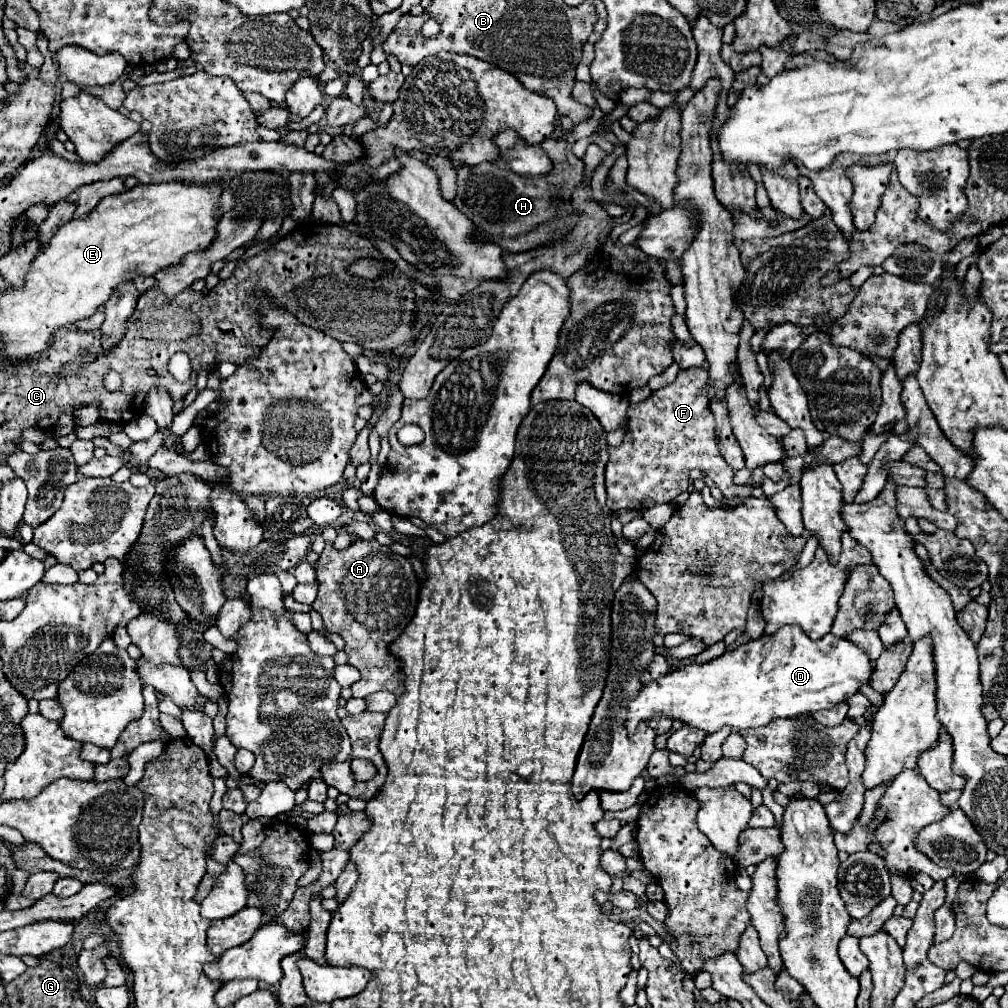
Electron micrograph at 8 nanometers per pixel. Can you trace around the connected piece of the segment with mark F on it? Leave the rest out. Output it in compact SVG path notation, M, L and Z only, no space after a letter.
M688 369L680 371L674 383L668 387L662 387L654 391L646 401L640 401L636 405L630 405L628 415L632 423L628 423L624 441L620 447L610 449L610 461L606 467L606 491L608 491L608 507L612 511L620 509L636 509L644 511L656 503L672 503L682 491L690 485L690 471L700 469L706 477L714 481L714 485L722 491L724 501L730 505L734 501L744 503L752 497L752 485L734 485L732 475L734 469L726 463L718 449L718 437L716 437L716 421L712 411L706 403L706 369Z

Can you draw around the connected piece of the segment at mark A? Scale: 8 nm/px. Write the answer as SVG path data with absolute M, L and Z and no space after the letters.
M358 539L344 551L332 549L328 543L316 563L316 575L318 575L318 597L312 603L312 607L322 615L324 627L330 633L338 633L346 641L346 655L348 655L348 665L356 667L360 671L360 681L356 681L350 689L354 697L366 697L376 691L390 691L394 695L400 695L404 689L402 685L402 671L400 663L394 659L394 655L388 653L388 643L394 641L404 627L410 623L414 617L416 609L416 599L418 599L418 579L416 573L410 565L410 561L402 555L392 553L386 545L380 545L376 539Z

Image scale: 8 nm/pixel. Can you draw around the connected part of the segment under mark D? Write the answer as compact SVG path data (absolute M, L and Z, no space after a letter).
M784 625L774 635L762 635L756 641L748 641L736 651L724 653L710 663L670 671L662 679L648 683L646 687L642 687L640 695L632 703L628 703L626 729L628 735L632 735L640 721L648 721L656 713L680 719L686 725L704 729L706 733L714 733L724 725L730 725L738 731L748 727L762 727L776 717L796 717L804 713L816 713L820 709L832 709L836 703L848 701L856 691L860 691L862 685L870 683L874 673L876 665L872 663L868 653L848 639L826 633L820 641L812 641L808 635L804 635L802 627Z

